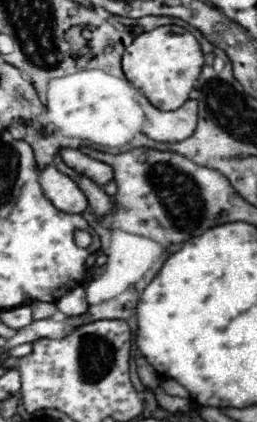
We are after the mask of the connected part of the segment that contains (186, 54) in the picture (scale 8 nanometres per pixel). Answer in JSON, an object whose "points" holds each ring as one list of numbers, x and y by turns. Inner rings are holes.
{"points":[[180,25,158,27,154,31,138,35,122,57,126,79,134,83,134,87,138,87,146,95,146,99,162,111,174,111,190,99,190,91,196,85,202,65,204,55,200,43,188,29]]}

